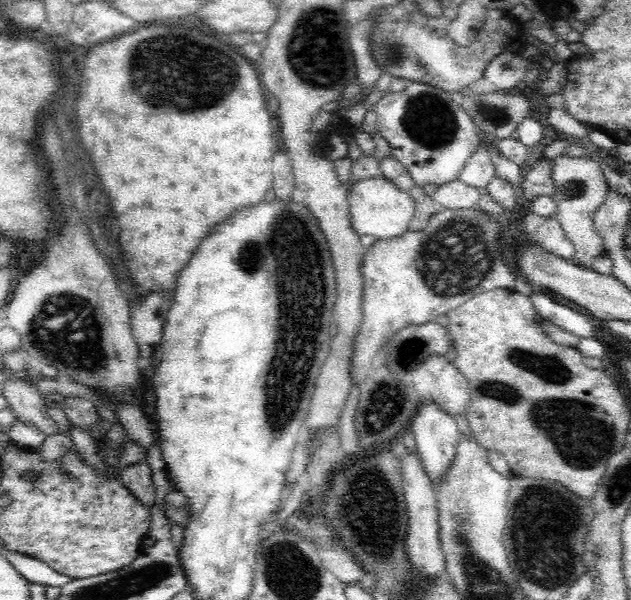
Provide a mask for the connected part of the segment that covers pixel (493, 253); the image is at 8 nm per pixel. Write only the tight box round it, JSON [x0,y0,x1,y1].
[351,208,516,454]

